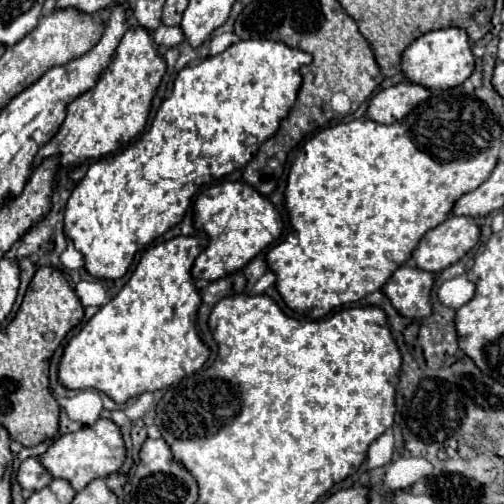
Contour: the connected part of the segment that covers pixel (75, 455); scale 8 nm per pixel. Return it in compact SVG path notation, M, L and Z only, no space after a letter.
M100 418L94 426L84 426L78 432L60 436L40 460L54 478L64 478L74 486L74 490L82 490L94 478L106 478L108 474L118 472L124 464L124 458L126 446L120 428L112 420Z

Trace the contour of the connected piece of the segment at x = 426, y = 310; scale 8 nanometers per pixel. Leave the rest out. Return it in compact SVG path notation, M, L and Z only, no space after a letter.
M412 264L400 266L384 286L384 294L390 298L394 308L408 318L426 318L432 314L430 294L436 276L420 270Z

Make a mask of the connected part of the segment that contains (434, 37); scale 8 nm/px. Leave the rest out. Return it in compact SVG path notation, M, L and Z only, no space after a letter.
M444 28L444 30L434 30L420 36L416 42L412 42L404 50L402 72L414 84L426 86L430 90L448 90L448 88L464 84L464 80L470 78L470 74L474 72L474 64L476 64L476 58L472 54L466 30Z

